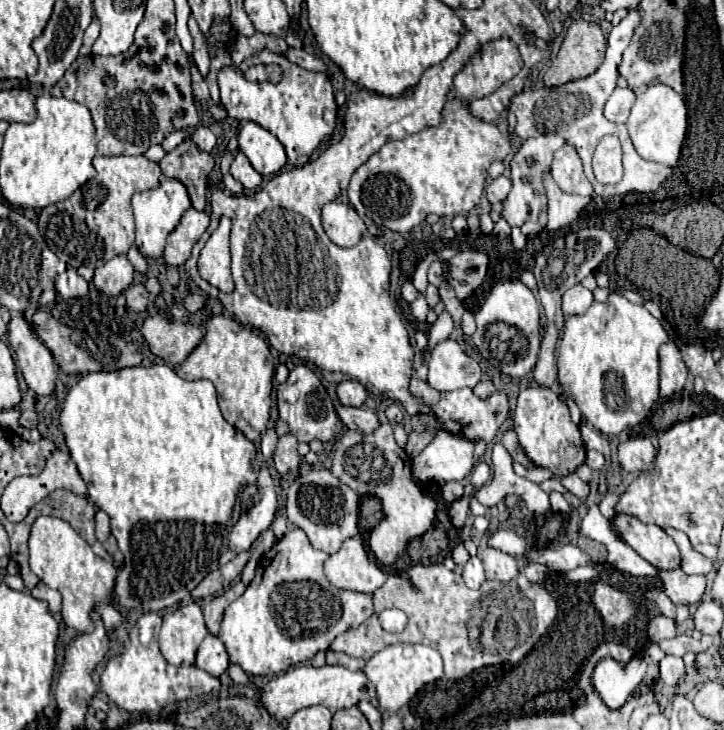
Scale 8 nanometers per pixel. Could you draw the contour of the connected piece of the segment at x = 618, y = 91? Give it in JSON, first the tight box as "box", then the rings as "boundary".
{"box":[605,88,635,124],"boundary":[[[615,88],[615,92],[609,96],[605,104],[605,118],[615,124],[627,122],[633,102],[635,102],[635,94],[631,88]]]}

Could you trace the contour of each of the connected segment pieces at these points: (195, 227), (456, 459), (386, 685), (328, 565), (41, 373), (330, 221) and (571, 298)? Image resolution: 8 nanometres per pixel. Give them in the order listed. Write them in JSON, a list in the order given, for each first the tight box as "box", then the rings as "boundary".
[{"box":[163,208,209,266],"boundary":[[[189,208],[181,216],[177,228],[167,238],[163,260],[171,266],[183,266],[187,262],[187,258],[191,256],[193,244],[201,238],[201,234],[207,230],[207,226],[209,226],[209,214]]]},{"box":[413,430,473,482],"boundary":[[[441,430],[413,460],[413,478],[419,482],[463,480],[471,474],[473,464],[473,444],[465,438]]]},{"box":[365,644,443,712],"boundary":[[[391,644],[383,648],[381,652],[373,654],[365,668],[365,676],[371,680],[371,684],[377,688],[377,700],[381,708],[389,712],[397,712],[399,708],[407,706],[409,700],[417,694],[417,690],[429,682],[435,682],[443,678],[443,662],[441,654],[425,644]]]},{"box":[325,536,387,594],"boundary":[[[359,536],[347,538],[343,546],[325,562],[325,576],[333,586],[353,592],[373,594],[387,580],[387,574],[377,564],[369,562]]]},{"box":[9,314,59,396],"boundary":[[[13,314],[9,322],[9,344],[17,356],[17,364],[29,390],[33,390],[37,396],[53,396],[59,378],[57,366],[51,352],[27,326],[23,314]]]},{"box":[321,202,365,248],"boundary":[[[343,202],[325,204],[321,218],[325,234],[343,248],[355,246],[365,232],[365,222],[359,218],[355,208]]]},{"box":[563,284,593,314],"boundary":[[[575,284],[563,294],[563,314],[585,314],[593,302],[593,292],[583,284]]]}]

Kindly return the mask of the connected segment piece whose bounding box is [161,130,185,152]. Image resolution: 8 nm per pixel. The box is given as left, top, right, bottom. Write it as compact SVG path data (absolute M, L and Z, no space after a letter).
M177 130L175 134L169 134L169 136L161 142L161 146L163 146L165 152L171 152L179 142L183 142L183 138L185 138L185 130Z

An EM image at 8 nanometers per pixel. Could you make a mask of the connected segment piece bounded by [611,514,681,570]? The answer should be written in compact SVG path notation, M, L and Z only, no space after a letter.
M615 514L611 518L613 530L629 544L641 558L653 564L657 570L675 570L681 562L681 552L673 538L655 524L645 524L631 514Z

